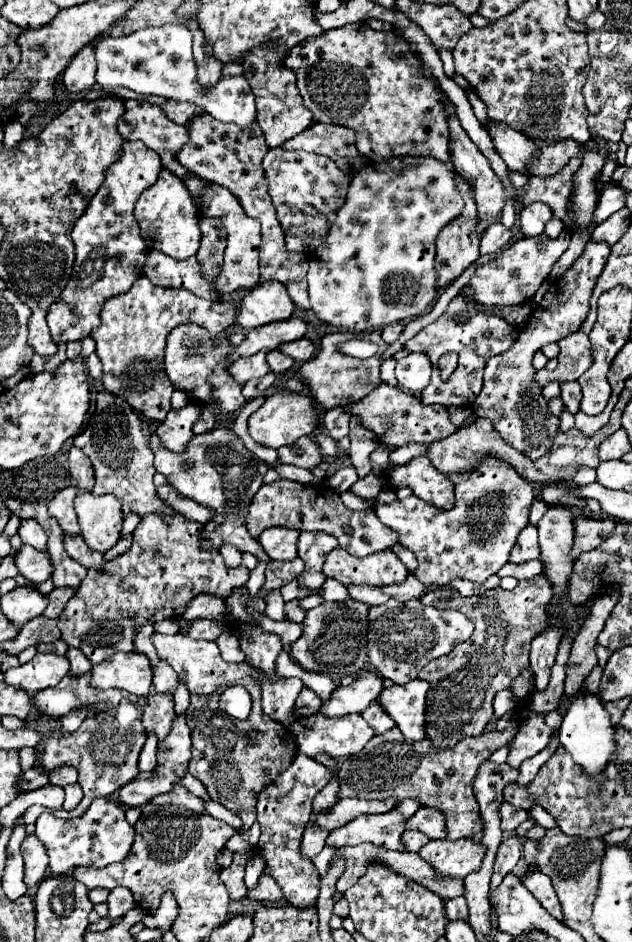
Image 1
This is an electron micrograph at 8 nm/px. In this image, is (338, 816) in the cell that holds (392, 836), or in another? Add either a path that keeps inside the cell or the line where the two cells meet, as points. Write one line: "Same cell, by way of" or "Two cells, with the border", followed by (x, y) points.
Two cells, with the border (331, 832), (338, 829), (338, 827), (351, 823), (362, 815), (383, 815), (384, 813), (389, 813), (397, 804)

